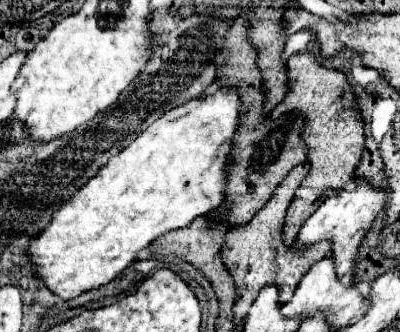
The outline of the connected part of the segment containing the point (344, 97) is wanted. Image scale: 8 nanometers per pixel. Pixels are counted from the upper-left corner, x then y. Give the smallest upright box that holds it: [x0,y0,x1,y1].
[270,52,366,246]

